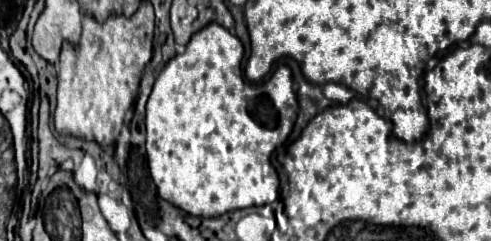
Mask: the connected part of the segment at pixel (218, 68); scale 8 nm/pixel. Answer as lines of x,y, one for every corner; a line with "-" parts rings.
210,23
208,27
204,27
202,31
198,31
196,35
192,35
190,43
186,45
186,51
182,55
176,55
168,61
168,65
162,69
162,73
158,75
150,99
146,103
146,157
148,157
148,169
150,169
150,177
158,187
158,195
162,199
166,199
168,203
172,203
174,207
186,211
188,215
194,217
220,217
228,211
234,209
246,209
246,207
260,207
260,205
268,205
274,203
279,198
279,179
276,175
276,169
270,163
270,155
272,151
282,145
296,121
296,113
298,113
298,101
296,101
296,93
292,89
292,75
290,69
286,65
280,65
280,71
274,71
270,75
270,79
262,81
262,83
248,83
242,77
240,71
240,61
244,55
244,47
240,43
240,39
232,33
228,33
228,29
220,27
218,23

